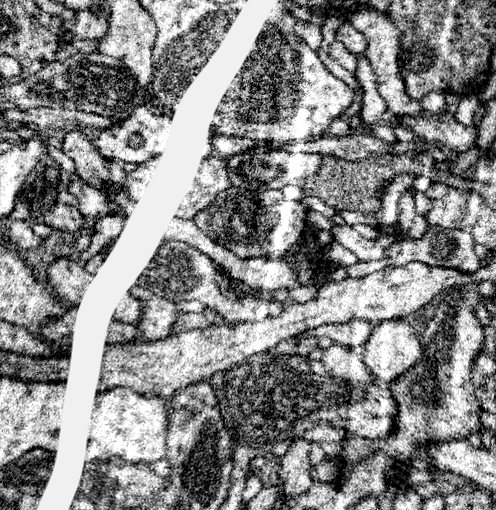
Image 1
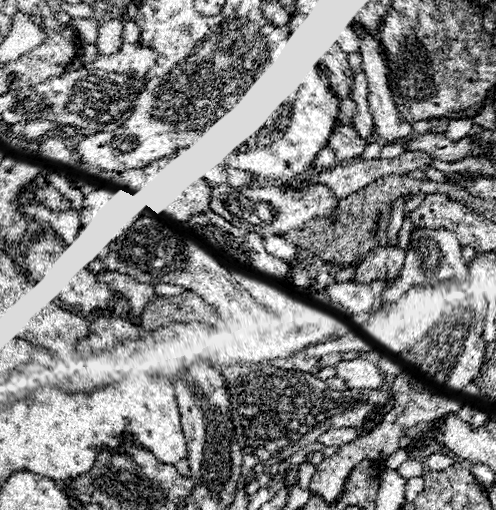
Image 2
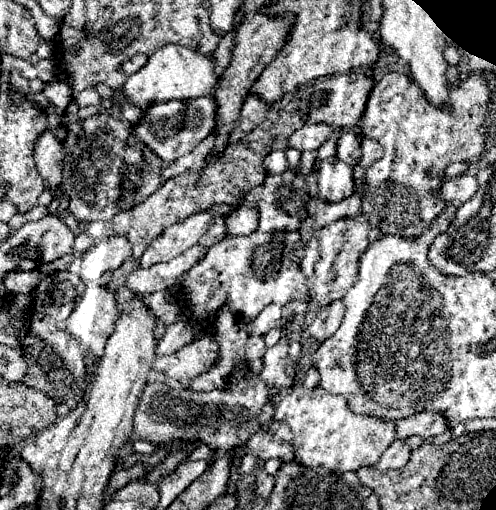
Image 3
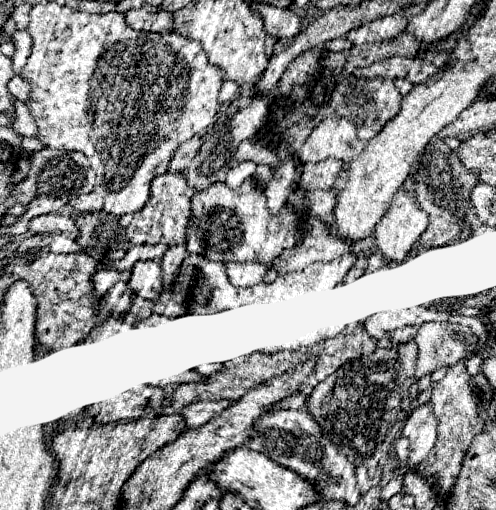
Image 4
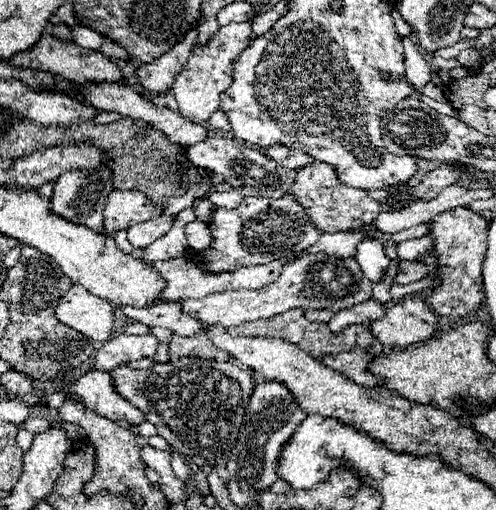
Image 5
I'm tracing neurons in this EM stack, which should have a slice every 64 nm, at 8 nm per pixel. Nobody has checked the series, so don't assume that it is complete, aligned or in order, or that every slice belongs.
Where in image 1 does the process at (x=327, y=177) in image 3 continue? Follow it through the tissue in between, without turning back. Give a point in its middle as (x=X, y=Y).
(x=110, y=228)

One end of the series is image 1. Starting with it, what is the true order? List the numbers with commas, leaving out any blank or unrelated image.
1, 2, 5, 4, 3

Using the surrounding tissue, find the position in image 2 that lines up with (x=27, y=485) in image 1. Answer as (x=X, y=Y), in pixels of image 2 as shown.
(x=99, y=494)

